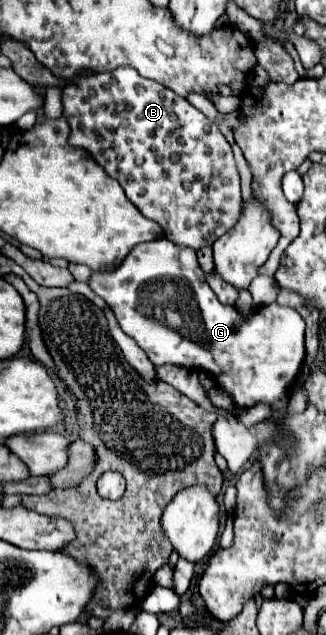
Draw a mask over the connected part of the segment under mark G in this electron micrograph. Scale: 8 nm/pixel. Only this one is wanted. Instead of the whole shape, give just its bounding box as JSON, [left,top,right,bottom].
[89,239,305,419]

